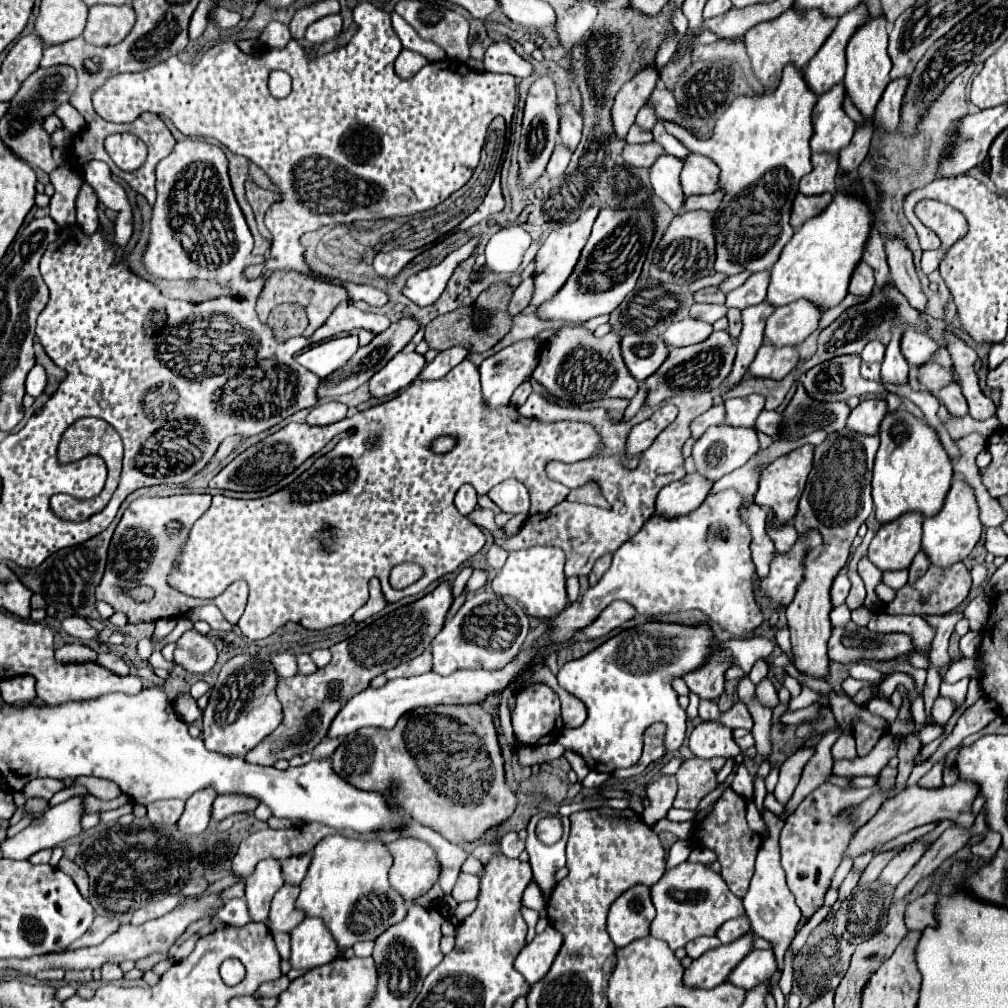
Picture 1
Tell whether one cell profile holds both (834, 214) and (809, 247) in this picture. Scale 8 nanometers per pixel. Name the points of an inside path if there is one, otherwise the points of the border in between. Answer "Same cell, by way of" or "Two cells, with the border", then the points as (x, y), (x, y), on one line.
Same cell, by way of (826, 237)

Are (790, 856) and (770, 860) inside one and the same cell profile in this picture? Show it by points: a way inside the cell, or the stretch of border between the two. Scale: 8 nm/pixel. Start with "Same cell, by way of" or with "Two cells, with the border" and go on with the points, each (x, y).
Two cells, with the border (784, 821), (785, 826), (779, 837), (781, 867), (783, 867), (785, 872), (788, 888), (795, 896), (802, 915)

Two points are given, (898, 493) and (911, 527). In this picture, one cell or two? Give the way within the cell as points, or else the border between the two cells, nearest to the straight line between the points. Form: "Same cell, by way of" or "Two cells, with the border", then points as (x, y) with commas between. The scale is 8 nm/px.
Two cells, with the border (879, 526), (891, 524), (891, 521), (896, 521), (899, 517), (906, 516), (907, 513), (912, 512), (917, 512), (924, 518)

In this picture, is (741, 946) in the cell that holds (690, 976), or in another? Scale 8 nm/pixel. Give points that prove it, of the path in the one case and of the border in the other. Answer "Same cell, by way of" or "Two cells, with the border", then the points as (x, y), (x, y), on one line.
Same cell, by way of (698, 966)

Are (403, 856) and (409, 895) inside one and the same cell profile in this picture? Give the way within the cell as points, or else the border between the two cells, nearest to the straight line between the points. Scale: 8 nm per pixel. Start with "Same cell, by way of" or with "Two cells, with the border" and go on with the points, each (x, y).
Same cell, by way of (409, 876)

